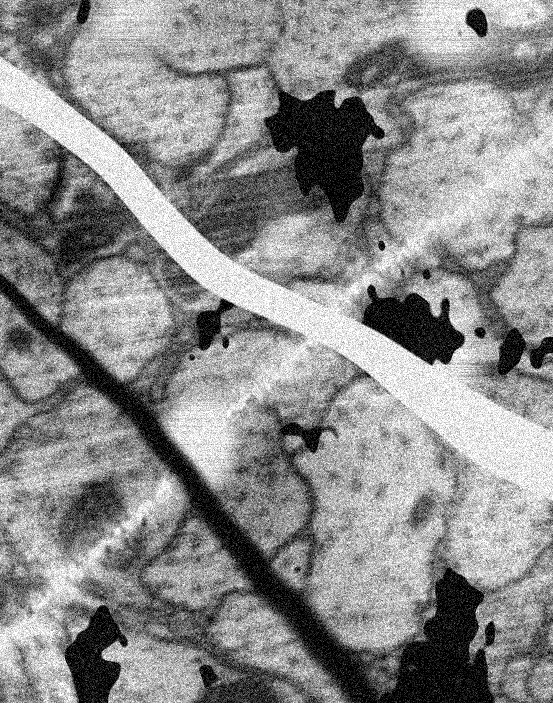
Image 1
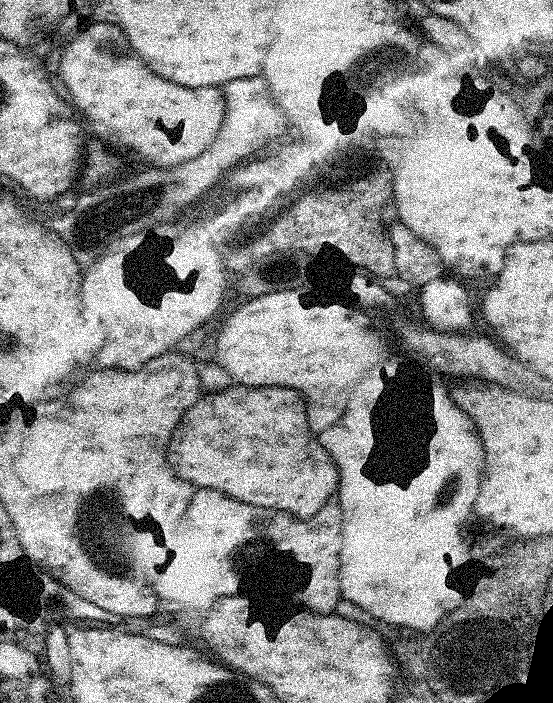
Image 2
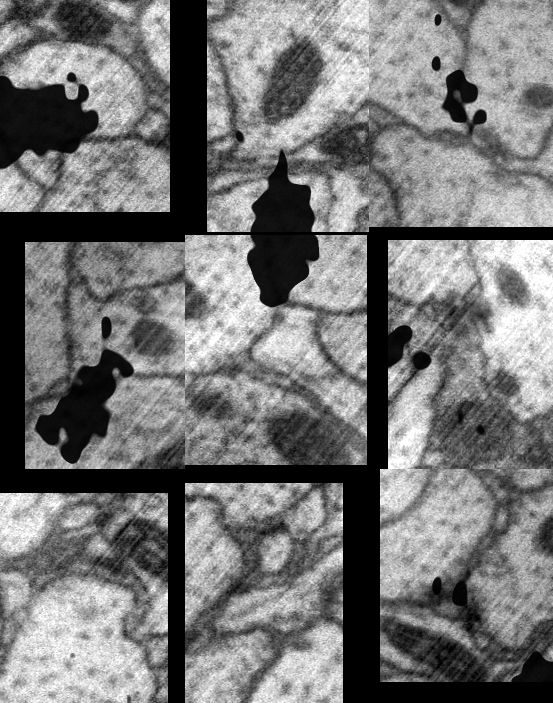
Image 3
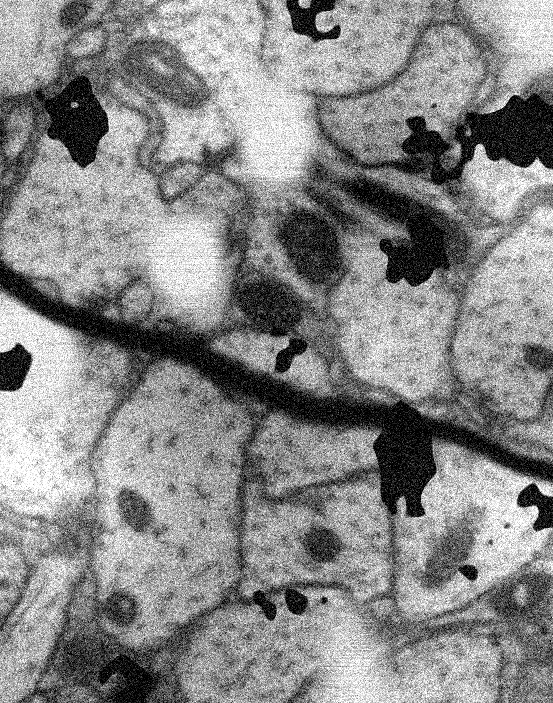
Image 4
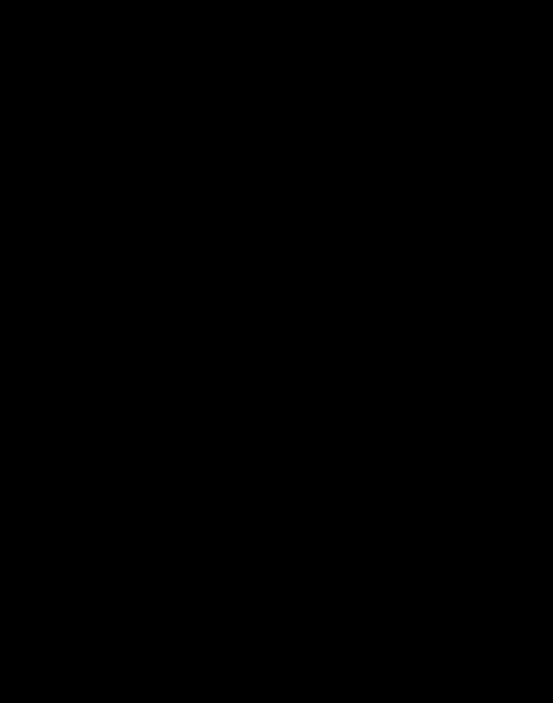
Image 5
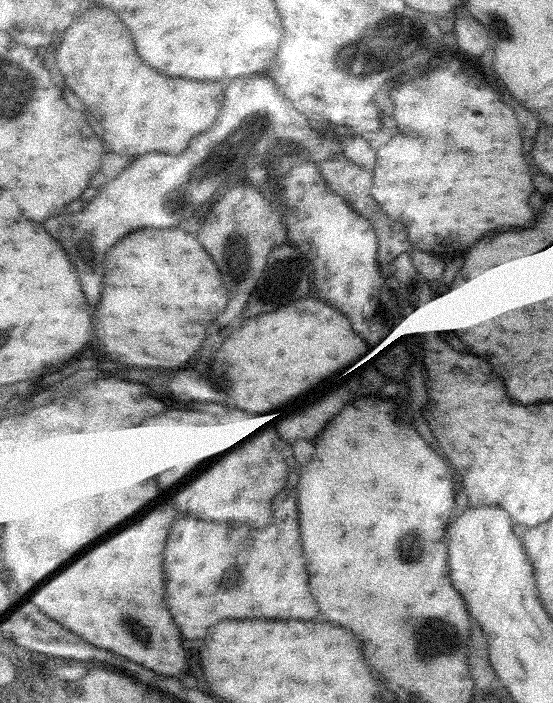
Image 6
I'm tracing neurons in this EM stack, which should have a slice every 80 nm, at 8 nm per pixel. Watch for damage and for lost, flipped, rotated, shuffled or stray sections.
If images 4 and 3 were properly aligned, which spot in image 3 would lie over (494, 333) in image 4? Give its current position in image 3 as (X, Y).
(499, 77)

